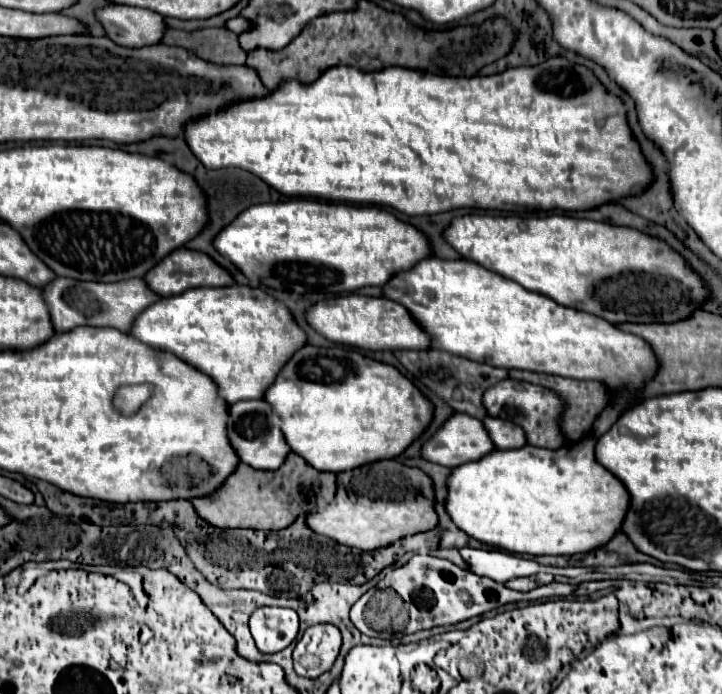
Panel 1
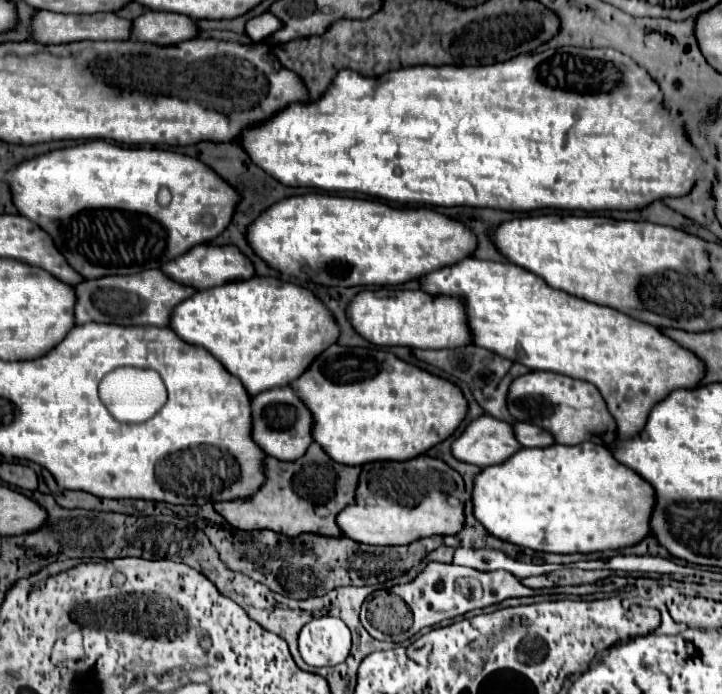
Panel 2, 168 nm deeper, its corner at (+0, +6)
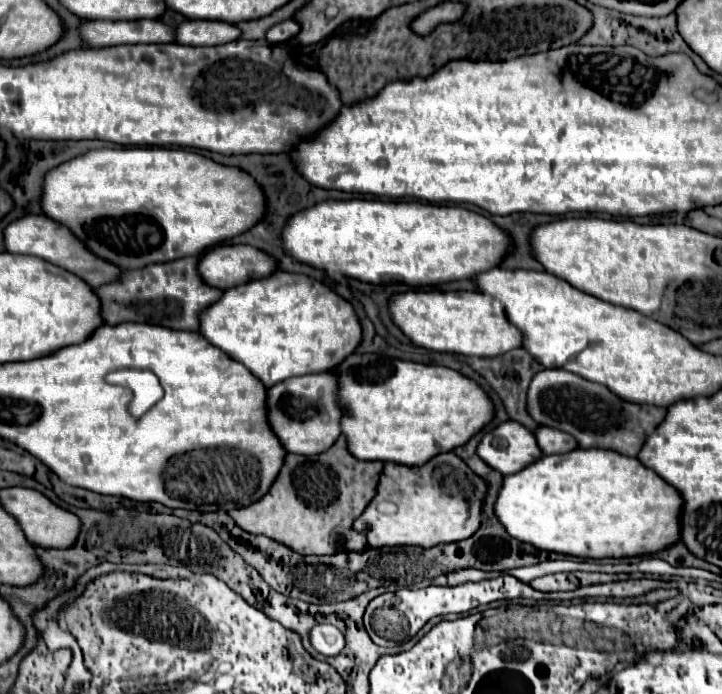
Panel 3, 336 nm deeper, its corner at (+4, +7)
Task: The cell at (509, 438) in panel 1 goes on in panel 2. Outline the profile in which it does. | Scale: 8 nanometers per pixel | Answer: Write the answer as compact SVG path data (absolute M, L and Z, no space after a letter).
M515 423L515 433L521 445L525 447L549 447L555 445L555 439L549 431L539 429L537 425L531 423Z

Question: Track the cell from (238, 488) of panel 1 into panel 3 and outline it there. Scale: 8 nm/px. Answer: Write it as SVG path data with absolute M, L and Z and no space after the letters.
M339 436L335 444L315 456L287 454L273 488L255 504L229 510L229 516L239 528L251 534L265 534L295 552L307 554L335 554L339 550L365 550L367 540L351 528L353 520L365 510L375 496L375 486L383 462L361 462L345 448L345 438Z

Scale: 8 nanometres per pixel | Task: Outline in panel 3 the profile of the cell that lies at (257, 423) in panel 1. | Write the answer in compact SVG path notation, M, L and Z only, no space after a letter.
M329 372L289 378L267 390L267 420L287 452L311 456L327 450L339 436L339 418L337 380Z

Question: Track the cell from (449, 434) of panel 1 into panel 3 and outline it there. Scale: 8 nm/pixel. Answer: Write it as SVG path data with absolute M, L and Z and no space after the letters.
M507 420L483 434L477 446L477 456L487 462L487 466L491 466L493 470L501 474L511 474L519 472L519 468L525 468L543 454L537 448L531 430L519 426L513 420Z

